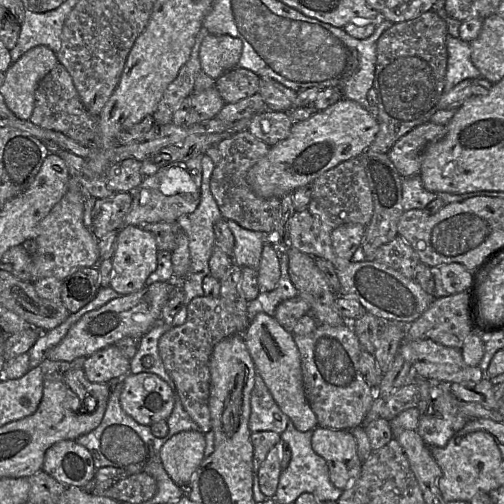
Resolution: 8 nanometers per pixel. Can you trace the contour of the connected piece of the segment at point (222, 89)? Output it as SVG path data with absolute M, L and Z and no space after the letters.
M237 66L216 79L215 87L225 103L235 103L258 93L260 79L251 70Z

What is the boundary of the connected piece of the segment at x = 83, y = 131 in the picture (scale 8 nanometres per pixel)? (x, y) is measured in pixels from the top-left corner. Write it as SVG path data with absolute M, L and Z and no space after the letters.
M59 62L38 84L35 91L34 109L29 121L40 128L60 132L86 146L99 146L98 116L93 116L86 110L72 77Z

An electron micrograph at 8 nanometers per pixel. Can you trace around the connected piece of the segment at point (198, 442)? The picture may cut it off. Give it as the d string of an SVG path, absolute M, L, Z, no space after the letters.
M200 430L179 432L160 449L165 471L179 486L188 488L192 477L204 460L205 435Z

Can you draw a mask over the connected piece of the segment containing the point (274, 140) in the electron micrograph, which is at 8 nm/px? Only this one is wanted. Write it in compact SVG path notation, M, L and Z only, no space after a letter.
M266 110L252 117L248 131L272 147L289 137L293 124L287 112Z

